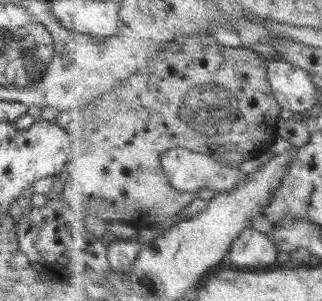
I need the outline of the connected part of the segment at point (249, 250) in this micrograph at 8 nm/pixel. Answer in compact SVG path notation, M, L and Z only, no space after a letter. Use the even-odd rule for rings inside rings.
M256 229L246 230L233 245L228 265L236 268L264 270L279 260L280 249L268 233Z

